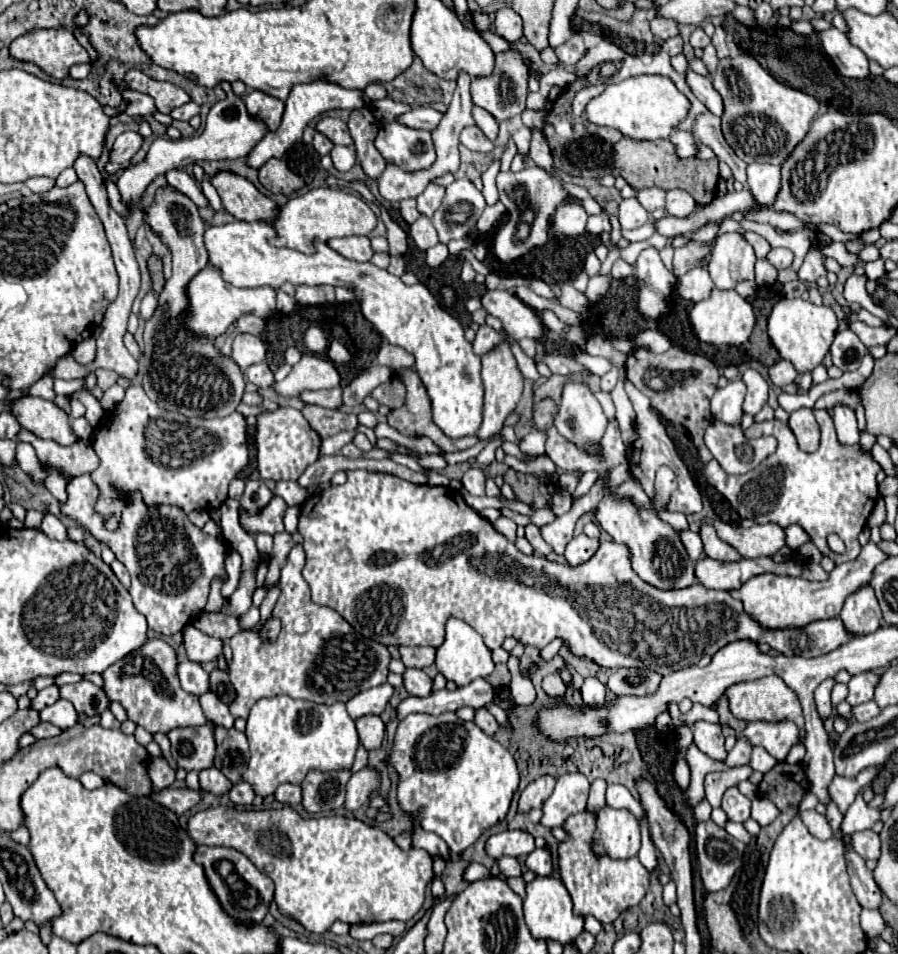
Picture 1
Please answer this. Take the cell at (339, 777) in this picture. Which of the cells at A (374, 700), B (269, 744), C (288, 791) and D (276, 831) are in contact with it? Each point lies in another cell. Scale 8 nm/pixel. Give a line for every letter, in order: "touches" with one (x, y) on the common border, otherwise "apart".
A: apart
B: touches (323, 771)
C: touches (302, 793)
D: touches (323, 814)

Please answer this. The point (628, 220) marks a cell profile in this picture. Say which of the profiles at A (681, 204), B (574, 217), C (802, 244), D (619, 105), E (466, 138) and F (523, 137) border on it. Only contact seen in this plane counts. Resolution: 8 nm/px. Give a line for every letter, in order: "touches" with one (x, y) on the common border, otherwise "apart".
A: apart
B: apart
C: apart
D: apart
E: apart
F: apart

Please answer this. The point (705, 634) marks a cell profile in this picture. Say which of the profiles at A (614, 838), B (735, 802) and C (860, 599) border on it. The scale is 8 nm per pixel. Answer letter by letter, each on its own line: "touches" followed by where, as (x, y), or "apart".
A: apart
B: apart
C: touches (845, 626)

